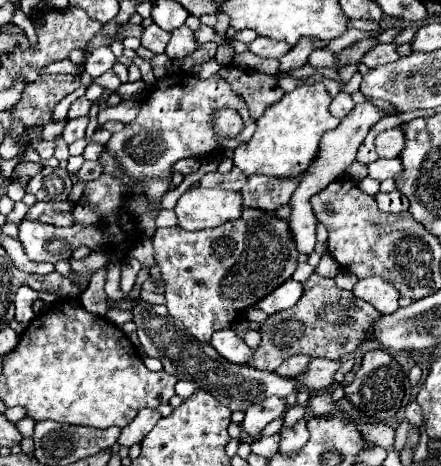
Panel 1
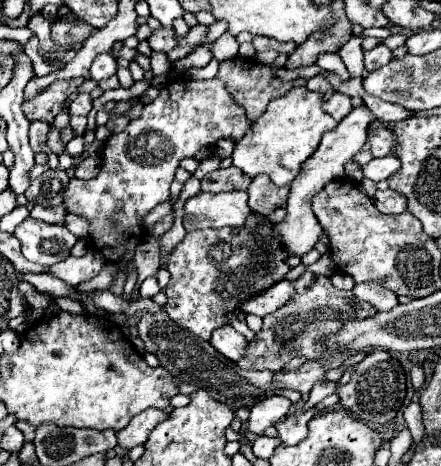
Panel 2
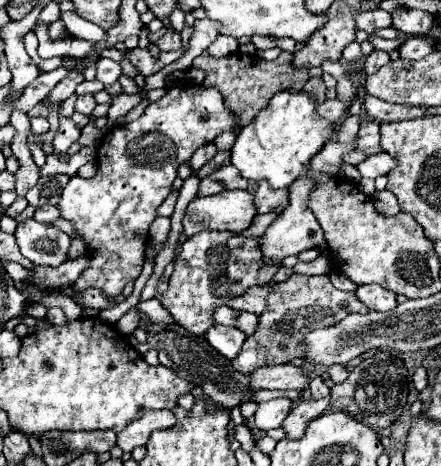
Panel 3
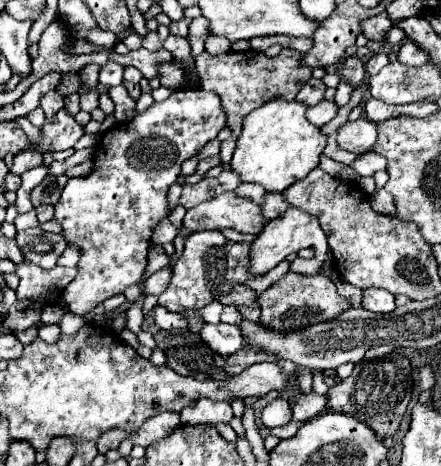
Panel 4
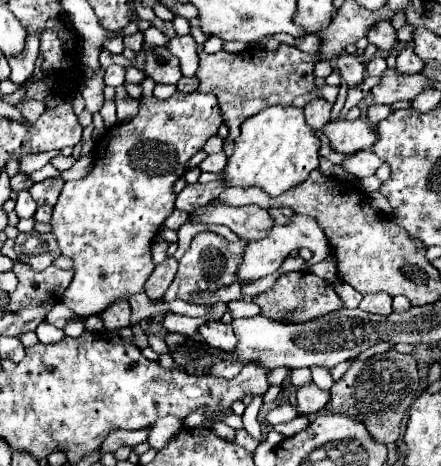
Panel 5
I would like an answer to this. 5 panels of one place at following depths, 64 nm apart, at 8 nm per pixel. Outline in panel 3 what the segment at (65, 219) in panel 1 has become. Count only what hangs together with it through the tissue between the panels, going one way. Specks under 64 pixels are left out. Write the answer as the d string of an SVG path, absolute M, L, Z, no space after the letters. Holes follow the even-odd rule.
M40 206L40 208L36 208L36 214L34 214L34 220L46 222L46 224L56 222L58 218L60 218L58 206Z

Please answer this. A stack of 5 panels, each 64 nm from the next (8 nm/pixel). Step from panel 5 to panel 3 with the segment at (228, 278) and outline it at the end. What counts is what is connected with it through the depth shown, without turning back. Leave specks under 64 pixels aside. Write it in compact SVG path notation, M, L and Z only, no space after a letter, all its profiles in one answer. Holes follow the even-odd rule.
M216 230L198 232L190 238L186 238L186 242L180 248L178 258L174 260L174 272L168 280L168 290L162 298L162 306L172 314L176 324L184 326L186 330L190 330L196 336L204 336L210 326L216 326L216 322L214 322L216 308L228 306L228 302L232 298L242 296L252 286L262 286L262 284L272 282L274 274L280 270L282 264L266 264L262 260L264 260L264 256L262 256L262 248L260 248L260 238L244 238L242 234L234 234L234 232L218 234Z

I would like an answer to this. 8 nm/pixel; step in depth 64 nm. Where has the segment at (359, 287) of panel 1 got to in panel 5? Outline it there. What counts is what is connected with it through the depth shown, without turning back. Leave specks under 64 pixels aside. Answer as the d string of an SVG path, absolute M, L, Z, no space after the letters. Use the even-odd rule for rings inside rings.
M386 292L366 294L358 308L372 312L372 314L390 314L392 312L392 296L388 296Z

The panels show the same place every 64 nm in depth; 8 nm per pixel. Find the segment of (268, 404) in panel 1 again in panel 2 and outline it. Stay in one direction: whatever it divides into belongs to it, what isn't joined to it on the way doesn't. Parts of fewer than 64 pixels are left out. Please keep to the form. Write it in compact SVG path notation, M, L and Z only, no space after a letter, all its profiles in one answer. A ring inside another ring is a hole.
M270 396L270 398L258 402L250 410L248 430L252 434L263 435L264 430L268 426L272 426L282 416L287 416L288 412L290 412L290 400L288 398L284 398L284 396Z

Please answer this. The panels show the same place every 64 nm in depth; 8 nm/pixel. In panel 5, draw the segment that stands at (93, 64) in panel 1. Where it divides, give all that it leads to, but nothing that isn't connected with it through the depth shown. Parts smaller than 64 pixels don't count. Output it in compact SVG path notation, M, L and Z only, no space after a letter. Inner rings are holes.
M110 66L110 68L106 68L106 74L104 74L104 82L108 84L108 86L122 86L124 84L124 68L122 66Z

